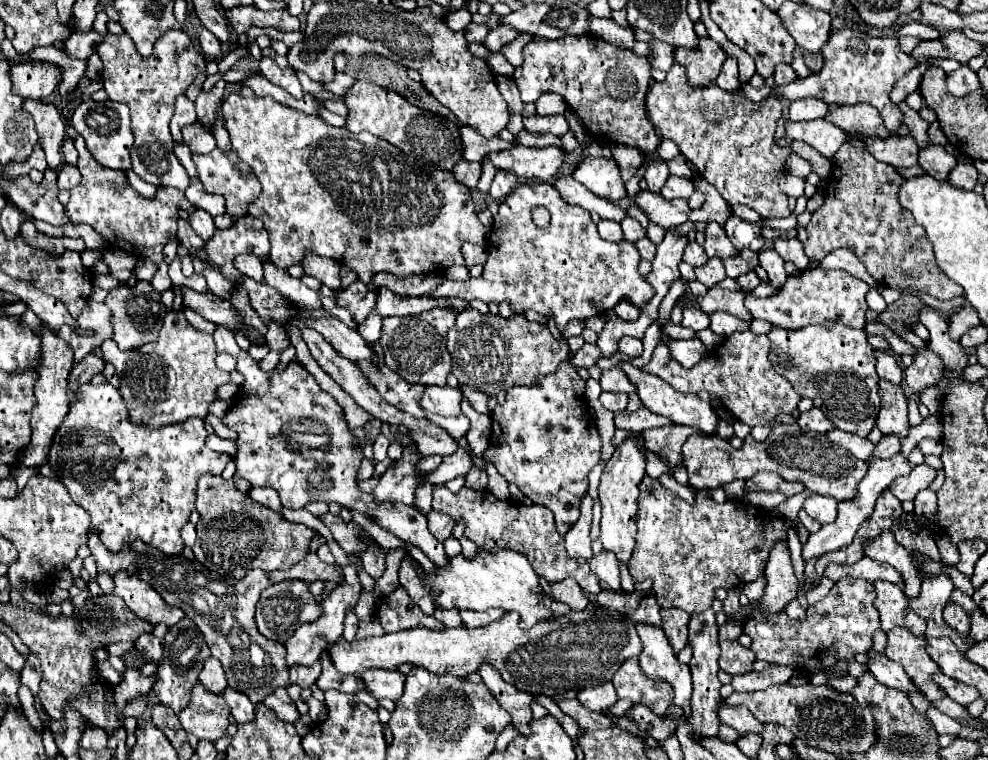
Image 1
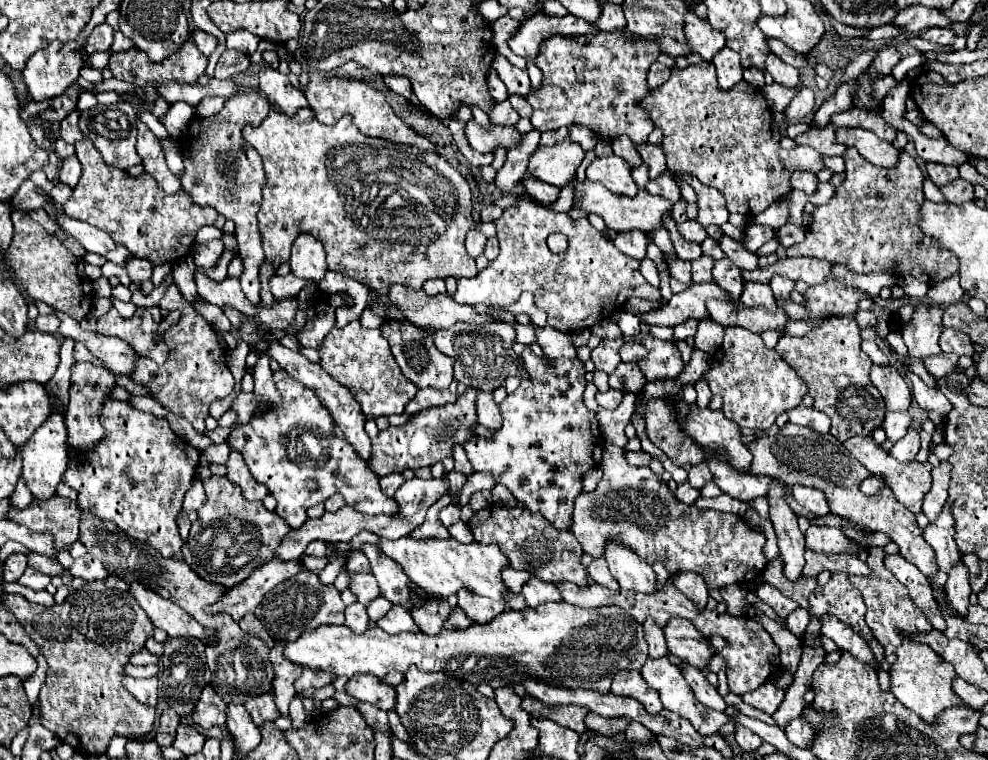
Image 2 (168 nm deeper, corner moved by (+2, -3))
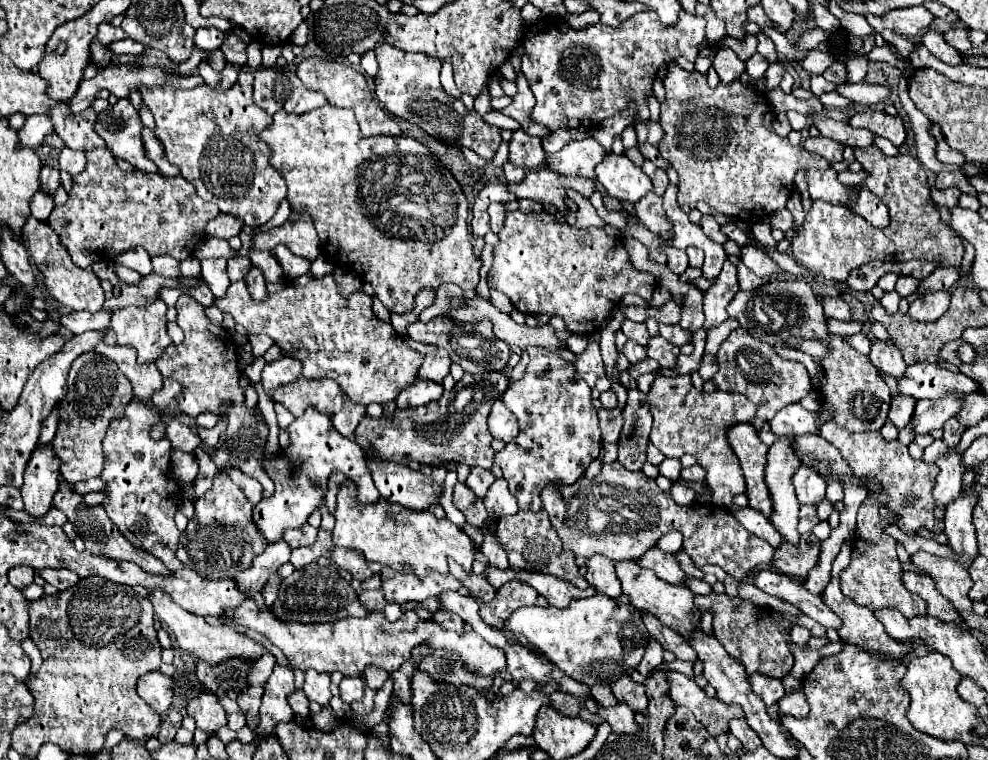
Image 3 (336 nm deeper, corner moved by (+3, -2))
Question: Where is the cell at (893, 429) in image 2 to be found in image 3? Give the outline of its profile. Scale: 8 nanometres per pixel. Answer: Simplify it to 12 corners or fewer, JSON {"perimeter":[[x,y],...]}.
{"perimeter":[[909,396],[891,400],[889,422],[903,430],[913,416],[915,400]]}

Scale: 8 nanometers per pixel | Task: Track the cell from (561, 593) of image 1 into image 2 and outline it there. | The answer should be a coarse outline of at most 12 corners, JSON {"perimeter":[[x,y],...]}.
{"perimeter":[[530,577],[522,587],[526,607],[560,601],[554,583]]}

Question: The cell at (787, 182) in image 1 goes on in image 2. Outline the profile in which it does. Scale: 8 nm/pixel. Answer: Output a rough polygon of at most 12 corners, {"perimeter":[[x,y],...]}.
{"perimeter":[[794,171],[792,187],[814,195],[818,177],[810,171]]}

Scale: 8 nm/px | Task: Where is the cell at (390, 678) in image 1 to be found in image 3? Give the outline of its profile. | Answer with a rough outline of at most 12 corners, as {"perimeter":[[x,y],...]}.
{"perimeter":[[343,678],[339,696],[343,702],[359,702],[365,692],[361,678]]}

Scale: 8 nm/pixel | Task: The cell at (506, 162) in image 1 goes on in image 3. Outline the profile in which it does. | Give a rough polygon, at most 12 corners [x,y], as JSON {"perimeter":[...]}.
{"perimeter":[[571,140],[547,154],[559,176],[595,178],[607,152],[593,140]]}

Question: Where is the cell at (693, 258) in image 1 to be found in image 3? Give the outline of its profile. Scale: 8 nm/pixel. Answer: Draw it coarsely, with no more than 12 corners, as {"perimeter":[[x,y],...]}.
{"perimeter":[[643,196],[635,204],[639,220],[671,240],[671,220],[659,196]]}

